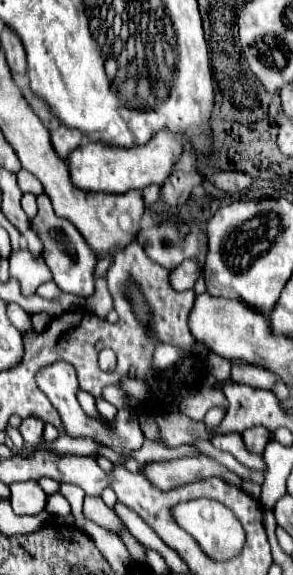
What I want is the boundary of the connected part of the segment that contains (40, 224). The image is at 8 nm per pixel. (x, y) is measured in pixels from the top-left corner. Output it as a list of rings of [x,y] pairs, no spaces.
[[[45,193],[37,195],[37,205],[39,205],[39,213],[33,219],[33,227],[37,229],[37,233],[41,235],[41,239],[45,243],[43,259],[49,265],[49,269],[53,271],[53,281],[57,283],[57,287],[61,291],[69,291],[73,295],[83,295],[83,297],[91,295],[93,293],[93,273],[95,273],[99,255],[93,253],[93,249],[87,245],[87,241],[77,231],[77,227],[73,227],[71,221],[55,215],[49,195],[45,195]]]

